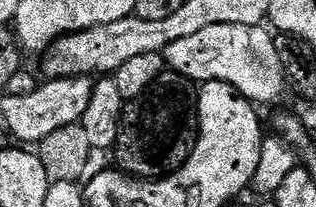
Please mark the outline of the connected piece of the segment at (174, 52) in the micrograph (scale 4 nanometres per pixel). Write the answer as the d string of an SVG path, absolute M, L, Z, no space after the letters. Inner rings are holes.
M220 23L216 27L204 27L204 31L196 31L196 35L176 39L176 43L164 50L164 56L173 72L192 82L228 83L251 103L278 101L288 86L274 39L275 34L262 25Z

